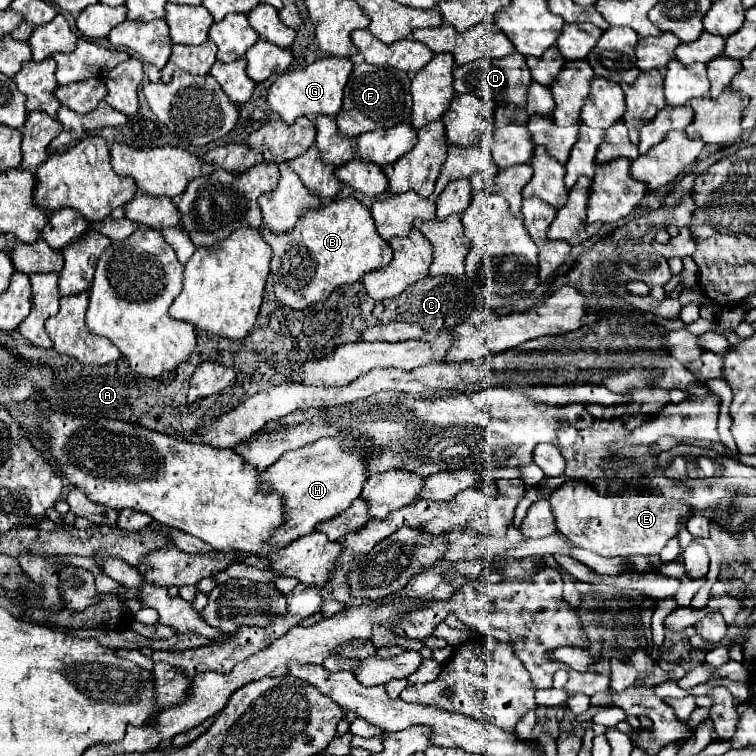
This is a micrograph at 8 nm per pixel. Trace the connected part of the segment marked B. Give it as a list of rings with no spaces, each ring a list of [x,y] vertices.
[[[352,196],[334,200],[316,210],[308,210],[306,216],[300,218],[300,222],[286,234],[276,236],[268,228],[262,228],[262,238],[272,248],[270,282],[272,282],[274,296],[276,296],[274,302],[266,302],[266,304],[284,304],[284,308],[308,308],[308,304],[322,302],[330,296],[332,290],[344,284],[354,284],[364,274],[386,268],[386,264],[390,264],[392,260],[392,248],[376,232],[370,210]]]

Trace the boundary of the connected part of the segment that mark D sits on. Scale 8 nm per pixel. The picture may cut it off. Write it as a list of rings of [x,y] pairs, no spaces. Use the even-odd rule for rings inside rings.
[[[512,54],[508,58],[482,58],[454,70],[454,90],[458,94],[474,94],[482,98],[488,106],[500,106],[506,102],[522,104],[524,92],[528,90],[530,82],[532,82],[530,70],[524,62],[524,56],[518,62],[518,54]]]

